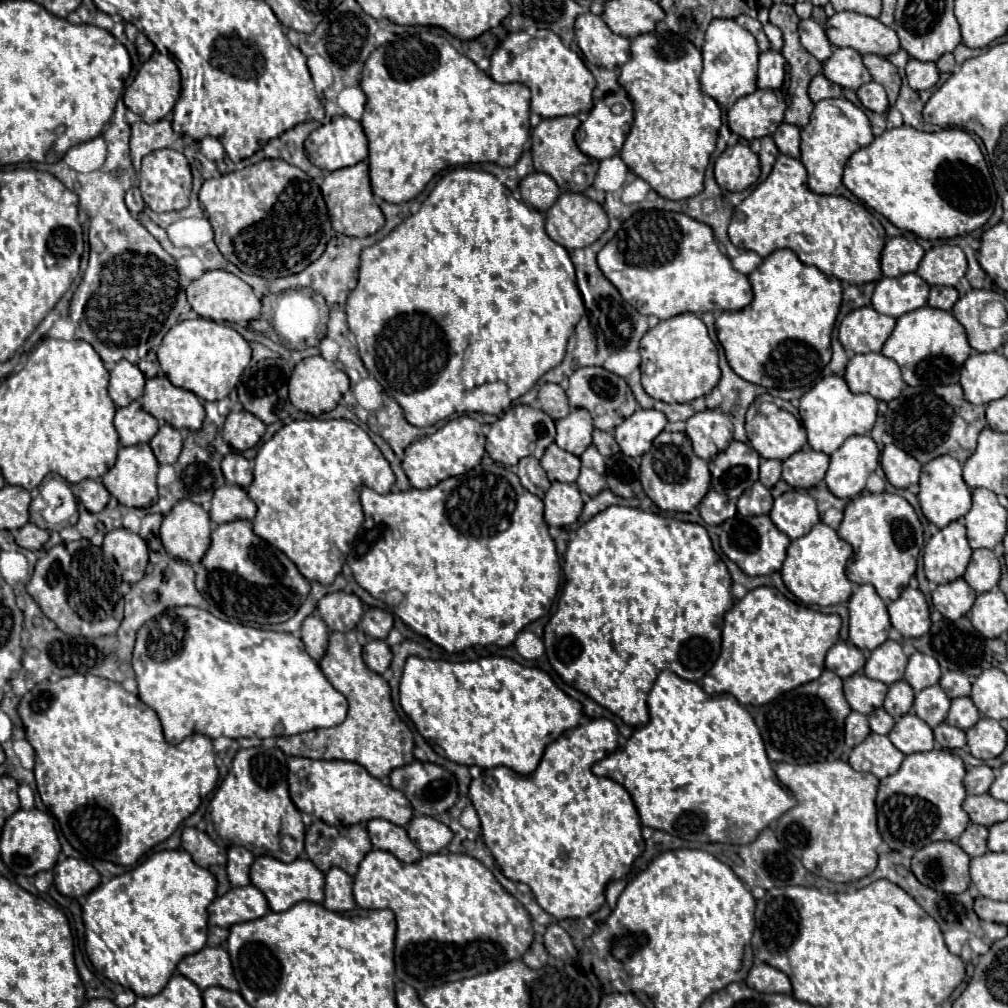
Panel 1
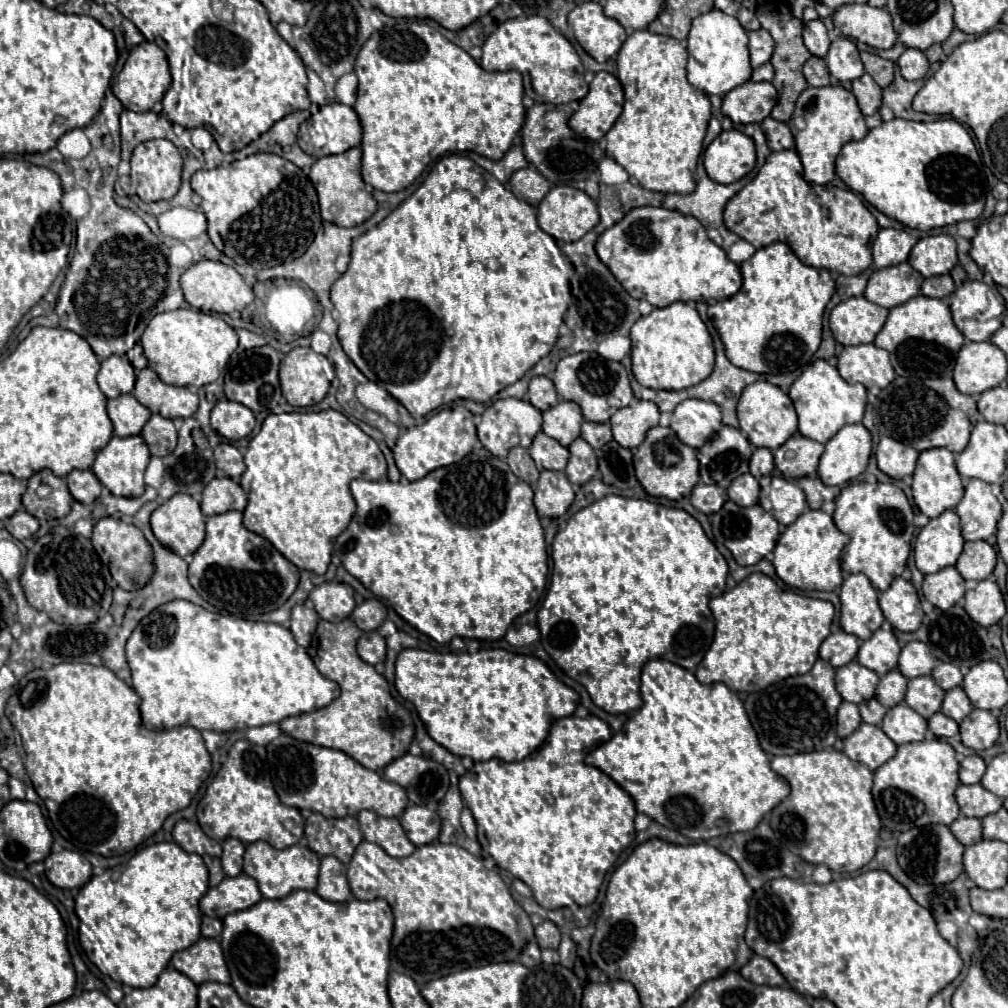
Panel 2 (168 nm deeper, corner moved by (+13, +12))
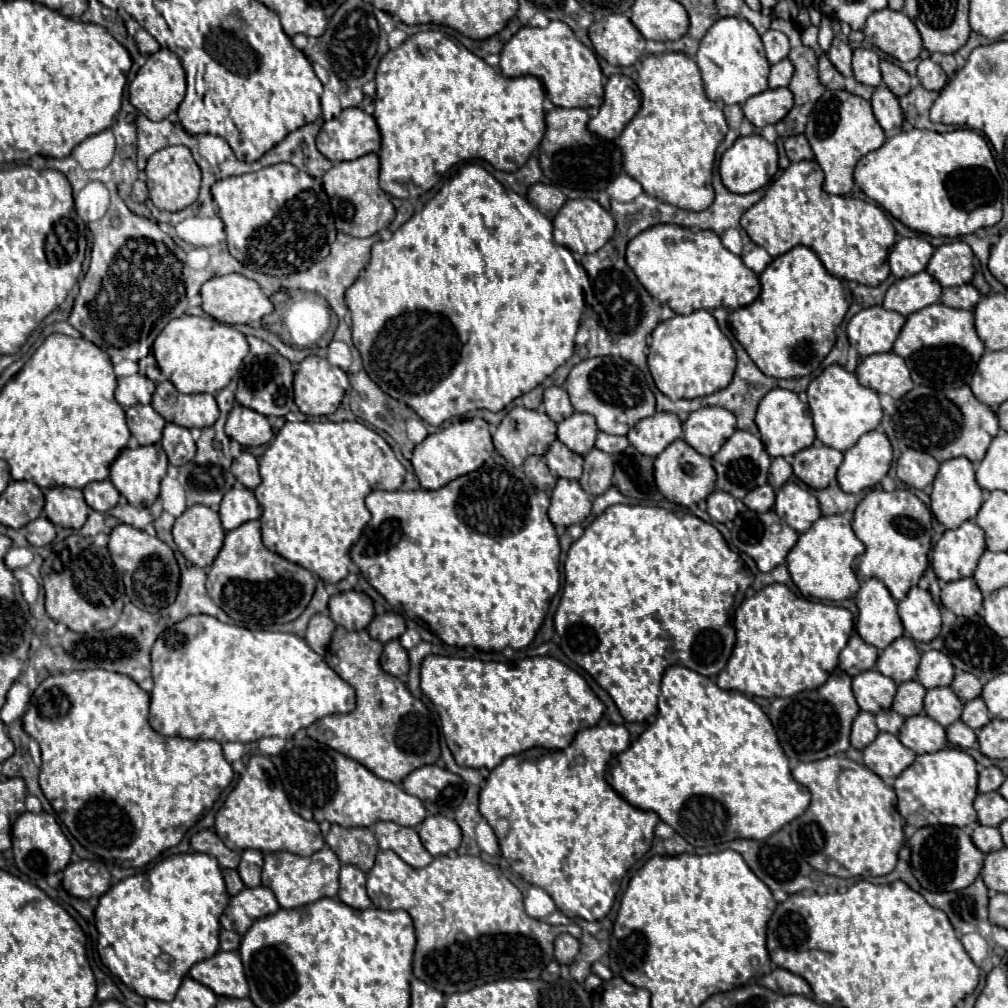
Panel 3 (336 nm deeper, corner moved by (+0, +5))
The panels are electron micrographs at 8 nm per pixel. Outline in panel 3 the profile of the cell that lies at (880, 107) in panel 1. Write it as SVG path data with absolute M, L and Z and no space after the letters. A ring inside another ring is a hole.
M876 89L872 95L872 109L882 125L884 131L890 131L894 127L902 127L902 109L898 105L898 97L890 89Z

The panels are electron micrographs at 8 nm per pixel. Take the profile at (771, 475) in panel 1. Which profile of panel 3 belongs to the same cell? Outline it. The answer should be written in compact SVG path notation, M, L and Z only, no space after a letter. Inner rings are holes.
M774 457L772 459L772 465L770 465L768 483L774 489L780 489L786 481L790 481L790 477L792 477L792 465L784 457Z

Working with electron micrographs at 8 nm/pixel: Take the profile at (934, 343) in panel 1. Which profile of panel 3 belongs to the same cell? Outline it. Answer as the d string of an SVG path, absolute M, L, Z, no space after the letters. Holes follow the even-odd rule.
M934 303L926 309L912 313L906 319L892 351L906 361L912 373L912 381L916 385L926 385L934 389L954 389L970 383L976 363L986 351L986 347L974 329L972 311L952 309L944 303Z

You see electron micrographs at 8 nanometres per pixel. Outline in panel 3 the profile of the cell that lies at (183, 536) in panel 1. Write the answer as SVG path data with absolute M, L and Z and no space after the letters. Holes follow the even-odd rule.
M204 505L188 507L174 523L174 543L198 567L210 567L222 549L226 531L216 511Z

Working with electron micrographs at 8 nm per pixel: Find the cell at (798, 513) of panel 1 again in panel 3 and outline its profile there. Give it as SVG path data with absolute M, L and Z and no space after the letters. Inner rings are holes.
M788 481L782 489L778 489L774 509L778 517L798 533L810 529L810 525L820 517L818 499L794 481Z

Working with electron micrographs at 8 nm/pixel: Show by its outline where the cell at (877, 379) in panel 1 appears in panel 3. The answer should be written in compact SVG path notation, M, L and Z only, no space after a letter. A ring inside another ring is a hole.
M896 353L868 355L858 365L856 377L864 387L874 389L876 393L888 393L894 399L900 399L914 387L904 359Z

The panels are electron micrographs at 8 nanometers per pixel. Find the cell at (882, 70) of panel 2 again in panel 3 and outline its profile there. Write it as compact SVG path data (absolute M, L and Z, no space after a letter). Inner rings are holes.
M886 59L880 61L880 69L882 69L882 81L888 85L888 89L896 97L910 93L910 75L904 69L900 69L898 65L894 65Z

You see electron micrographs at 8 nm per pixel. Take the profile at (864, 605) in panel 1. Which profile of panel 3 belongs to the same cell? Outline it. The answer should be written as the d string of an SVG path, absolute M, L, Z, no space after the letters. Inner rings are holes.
M868 579L856 593L858 605L858 635L876 649L886 649L892 641L902 637L904 627L898 617L898 605L886 585L878 579Z

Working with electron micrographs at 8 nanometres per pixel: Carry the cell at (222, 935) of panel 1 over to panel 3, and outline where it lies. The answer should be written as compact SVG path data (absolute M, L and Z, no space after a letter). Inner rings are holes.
M220 931L220 949L222 951L236 951L240 947L240 935L236 931Z

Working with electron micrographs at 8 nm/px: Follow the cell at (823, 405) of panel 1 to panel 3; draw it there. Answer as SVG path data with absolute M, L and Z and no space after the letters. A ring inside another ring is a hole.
M840 365L826 367L816 379L808 385L808 405L814 415L814 429L816 437L838 451L848 451L856 445L856 441L868 433L874 431L882 421L882 407L878 393L860 385L856 375L846 371Z

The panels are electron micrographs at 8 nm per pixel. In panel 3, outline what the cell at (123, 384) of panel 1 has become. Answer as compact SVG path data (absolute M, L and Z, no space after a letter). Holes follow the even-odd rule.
M136 373L130 377L120 377L118 387L116 387L116 401L124 407L136 405L136 403L150 403L152 391L150 391L150 379Z

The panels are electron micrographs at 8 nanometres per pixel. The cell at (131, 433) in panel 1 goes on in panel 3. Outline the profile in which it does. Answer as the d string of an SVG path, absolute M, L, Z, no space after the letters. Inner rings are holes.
M134 405L126 409L126 421L132 435L140 445L154 445L162 439L162 429L166 425L164 417L158 415L152 405Z

